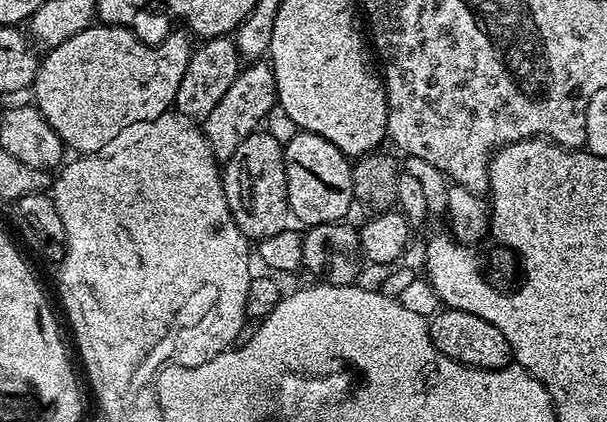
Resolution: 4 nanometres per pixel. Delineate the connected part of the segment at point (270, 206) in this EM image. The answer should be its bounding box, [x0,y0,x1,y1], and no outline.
[222,133,290,240]

